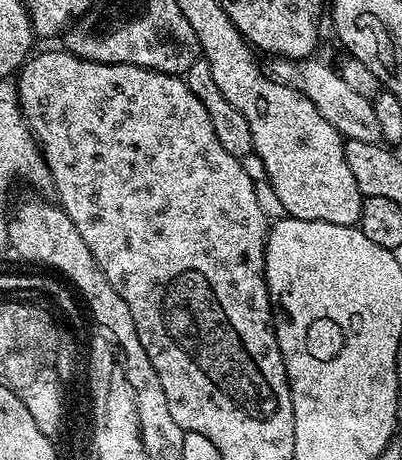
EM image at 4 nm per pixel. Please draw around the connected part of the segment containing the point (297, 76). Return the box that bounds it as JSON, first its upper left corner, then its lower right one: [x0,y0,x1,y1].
[272,57,382,143]

